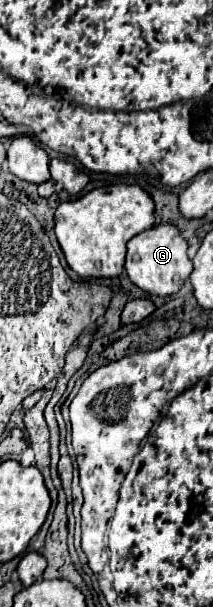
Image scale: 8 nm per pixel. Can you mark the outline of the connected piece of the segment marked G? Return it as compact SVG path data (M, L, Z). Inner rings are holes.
M158 224L152 230L146 230L134 236L128 242L128 256L126 256L126 272L134 286L140 290L154 294L154 296L170 296L176 294L182 284L192 274L192 262L188 260L188 244L180 236L178 228L172 224Z

